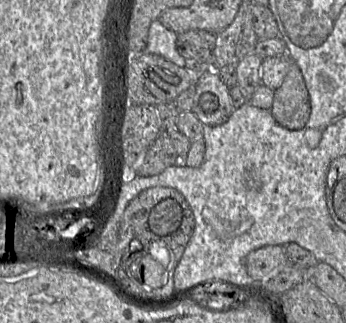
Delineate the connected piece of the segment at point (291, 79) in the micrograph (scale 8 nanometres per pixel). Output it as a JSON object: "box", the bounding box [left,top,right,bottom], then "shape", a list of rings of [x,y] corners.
{"box":[269,58,309,130],"shape":[[[291,58],[289,70],[282,84],[274,90],[269,110],[275,121],[288,130],[301,130],[309,120],[309,93],[301,70]]]}

